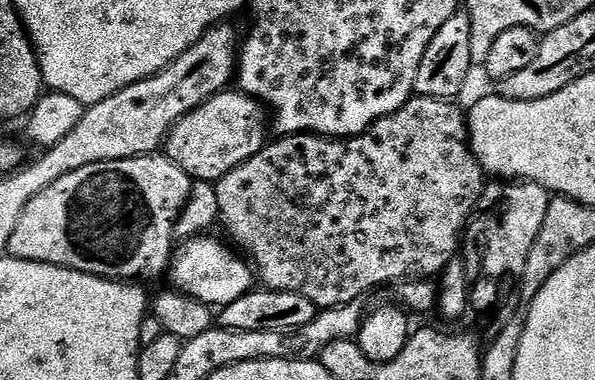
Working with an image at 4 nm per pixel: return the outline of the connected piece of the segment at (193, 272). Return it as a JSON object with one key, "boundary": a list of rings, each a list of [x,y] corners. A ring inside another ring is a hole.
{"boundary":[[[199,235],[183,240],[175,248],[168,264],[169,284],[179,293],[192,295],[205,305],[221,307],[240,299],[240,295],[255,288],[256,274],[245,256],[235,252],[225,240],[217,241],[210,236]]]}

